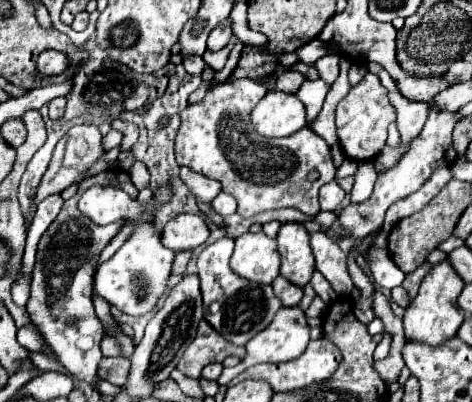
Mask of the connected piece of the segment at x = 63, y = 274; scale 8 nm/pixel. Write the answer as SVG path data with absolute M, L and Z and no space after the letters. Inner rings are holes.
M113 169L113 173L105 171L101 175L83 179L77 185L77 193L63 203L61 213L57 219L49 225L49 229L43 233L39 241L39 251L37 251L37 263L33 271L33 285L31 285L31 299L27 301L27 313L37 327L37 331L43 335L45 343L61 365L73 373L77 379L83 379L93 385L97 379L97 365L103 359L99 343L105 335L101 321L97 319L91 303L91 291L93 291L93 275L95 275L95 265L99 259L99 253L103 247L117 235L117 231L123 227L123 221L111 223L111 225L95 225L87 217L83 217L77 209L77 201L83 195L85 189L91 185L107 185L115 183L115 187L127 191L131 197L137 197L137 187L131 183L131 177L123 169ZM73 317L77 319L73 325L67 325L65 321Z

